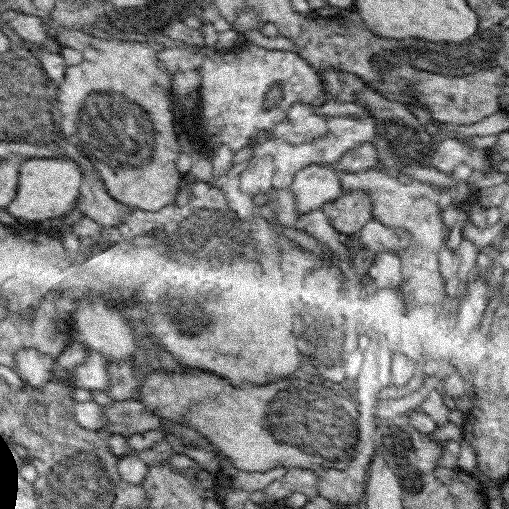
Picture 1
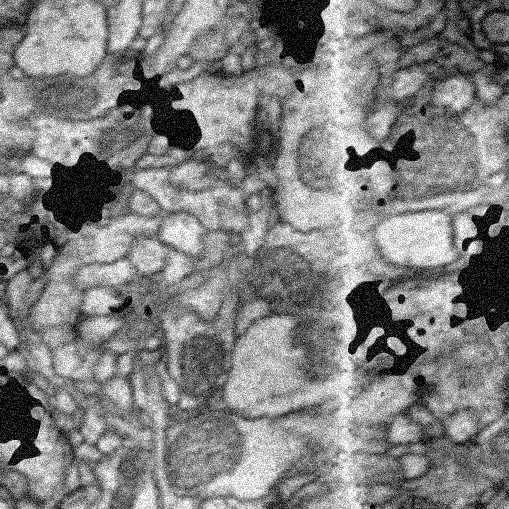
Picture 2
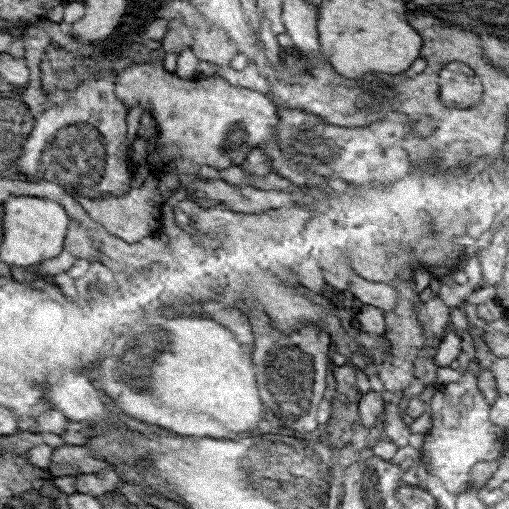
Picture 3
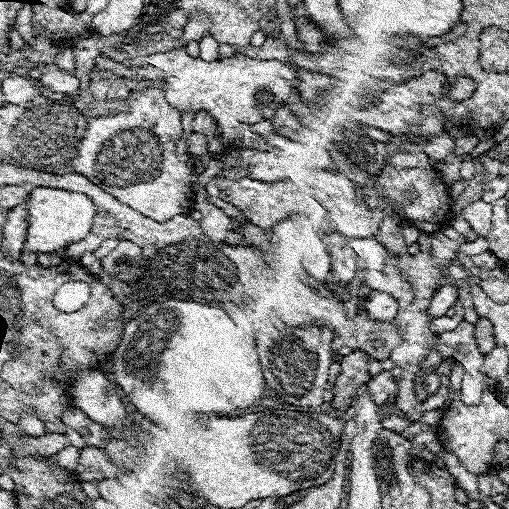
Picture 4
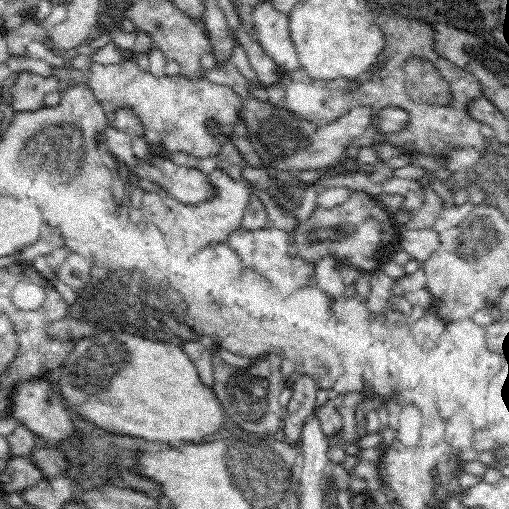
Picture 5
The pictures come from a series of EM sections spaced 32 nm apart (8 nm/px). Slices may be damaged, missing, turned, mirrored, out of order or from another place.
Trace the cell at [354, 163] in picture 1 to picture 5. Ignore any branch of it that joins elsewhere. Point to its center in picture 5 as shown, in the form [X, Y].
[255, 216]

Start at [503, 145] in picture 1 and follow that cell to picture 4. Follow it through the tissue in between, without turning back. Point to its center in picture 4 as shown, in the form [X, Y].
[448, 173]

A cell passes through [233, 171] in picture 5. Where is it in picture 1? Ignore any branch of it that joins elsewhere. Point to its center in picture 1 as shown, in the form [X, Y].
[299, 114]

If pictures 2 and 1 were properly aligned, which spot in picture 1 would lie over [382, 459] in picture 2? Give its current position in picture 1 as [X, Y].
[112, 406]

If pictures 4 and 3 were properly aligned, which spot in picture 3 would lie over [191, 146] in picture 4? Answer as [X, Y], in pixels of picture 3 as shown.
[133, 152]

